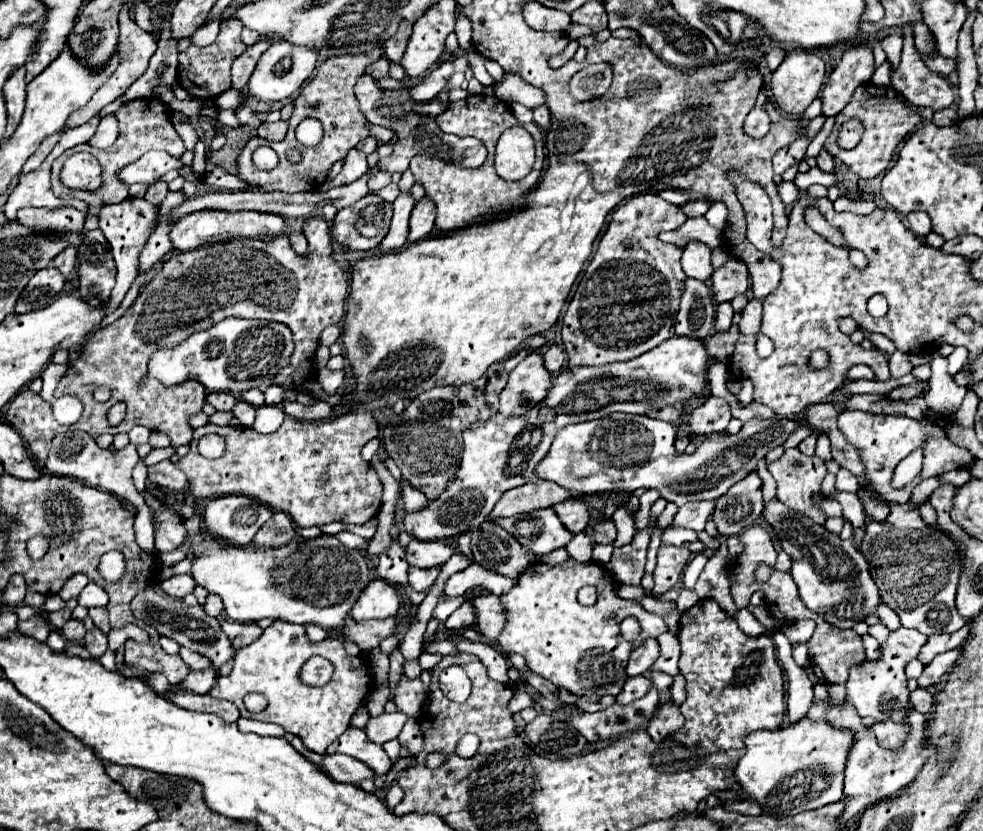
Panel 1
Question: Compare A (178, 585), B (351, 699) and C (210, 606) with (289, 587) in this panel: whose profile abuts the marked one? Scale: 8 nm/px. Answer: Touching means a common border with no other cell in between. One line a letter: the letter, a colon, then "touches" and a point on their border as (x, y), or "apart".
A: touches (192, 577)
B: touches (290, 622)
C: touches (221, 600)

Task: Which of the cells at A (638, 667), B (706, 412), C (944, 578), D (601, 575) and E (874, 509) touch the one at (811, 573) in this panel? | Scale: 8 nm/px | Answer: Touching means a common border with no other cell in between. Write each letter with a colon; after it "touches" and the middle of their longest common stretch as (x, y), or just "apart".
A: apart
B: apart
C: touches (869, 572)
D: apart
E: apart

